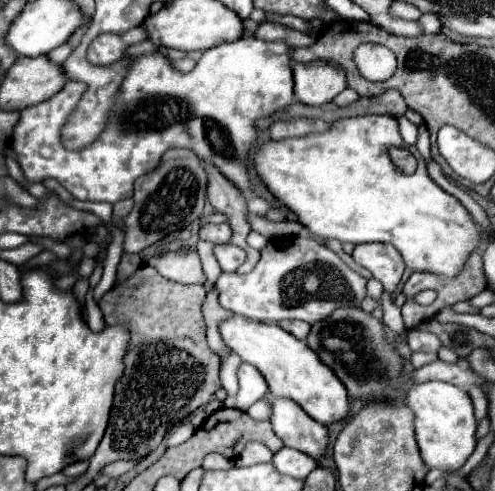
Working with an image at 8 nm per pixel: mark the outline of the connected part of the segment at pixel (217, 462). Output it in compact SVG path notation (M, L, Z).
M208 455L204 459L204 469L230 469L232 467L232 461L222 457L222 455Z

